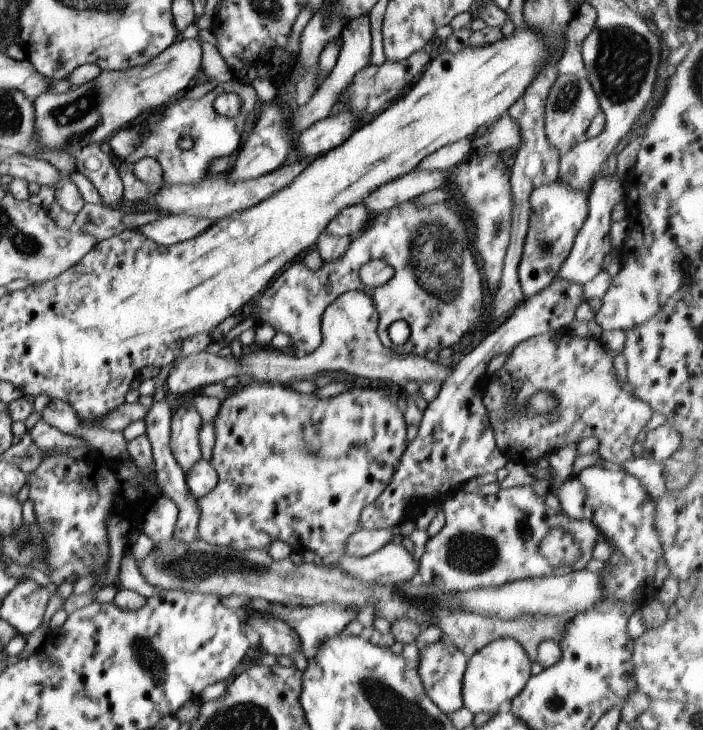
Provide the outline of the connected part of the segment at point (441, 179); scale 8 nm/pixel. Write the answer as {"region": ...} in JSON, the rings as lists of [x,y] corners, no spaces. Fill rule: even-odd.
{"region":[[[416,167],[412,172],[372,190],[370,196],[364,198],[364,206],[368,206],[372,216],[396,204],[400,206],[403,202],[412,200],[420,194],[448,186],[446,180],[448,173]]]}

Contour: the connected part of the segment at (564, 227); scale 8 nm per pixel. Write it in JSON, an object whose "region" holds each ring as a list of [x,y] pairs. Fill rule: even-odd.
{"region":[[[556,179],[552,184],[539,186],[530,195],[530,228],[526,235],[518,278],[523,298],[532,298],[544,290],[560,272],[583,222],[588,216],[589,193],[572,190],[566,182]]]}

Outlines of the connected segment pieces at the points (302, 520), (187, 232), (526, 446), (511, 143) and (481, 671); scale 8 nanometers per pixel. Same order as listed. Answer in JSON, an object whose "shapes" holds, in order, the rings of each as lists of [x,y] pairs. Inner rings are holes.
{"shapes":[[[[243,377],[242,382],[236,386],[236,390],[225,398],[220,406],[218,416],[214,421],[215,443],[212,451],[211,463],[216,469],[218,476],[218,484],[208,496],[197,499],[198,508],[200,510],[200,518],[198,525],[198,535],[203,541],[210,544],[232,548],[236,552],[244,552],[248,550],[268,549],[268,546],[274,540],[282,540],[284,544],[288,544],[292,551],[302,554],[306,550],[318,554],[320,558],[326,558],[328,554],[346,553],[346,542],[350,539],[351,534],[360,529],[360,514],[362,510],[369,504],[374,504],[378,496],[386,490],[388,484],[396,472],[396,468],[400,464],[402,455],[406,448],[406,422],[404,414],[398,405],[399,391],[390,387],[382,388],[364,388],[360,386],[350,387],[350,390],[342,392],[334,398],[318,398],[312,394],[304,394],[295,392],[291,386],[287,386],[278,380],[262,381],[252,380],[251,377]]],[[[165,214],[154,222],[148,222],[148,224],[140,226],[138,230],[146,238],[154,240],[156,244],[169,247],[188,240],[188,238],[194,238],[194,236],[198,236],[202,232],[206,232],[210,228],[210,224],[212,222],[206,220],[206,218]]],[[[566,332],[546,333],[527,338],[509,352],[504,366],[495,372],[496,380],[490,381],[484,400],[496,400],[496,406],[486,406],[490,425],[494,430],[496,444],[507,460],[520,462],[524,467],[538,461],[557,449],[572,442],[594,436],[598,440],[598,452],[603,459],[622,466],[634,460],[632,446],[640,431],[650,422],[654,411],[646,402],[636,398],[631,389],[620,386],[614,369],[614,357],[608,354],[597,338],[578,338]],[[538,392],[550,392],[558,400],[556,412],[542,416],[526,416],[524,408]]],[[[504,113],[498,120],[495,120],[482,136],[473,135],[471,146],[478,150],[479,154],[502,154],[502,152],[516,151],[522,142],[522,132],[516,120],[510,113]]],[[[510,636],[490,642],[468,659],[466,672],[462,677],[462,700],[472,714],[497,714],[510,705],[518,696],[530,677],[532,662],[524,652],[522,644]]]]}

